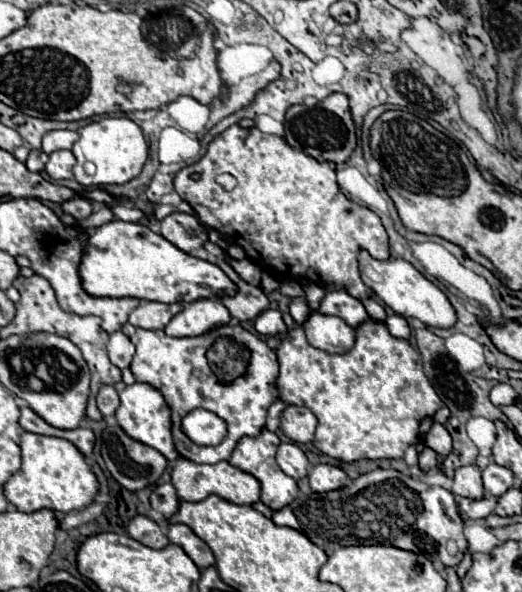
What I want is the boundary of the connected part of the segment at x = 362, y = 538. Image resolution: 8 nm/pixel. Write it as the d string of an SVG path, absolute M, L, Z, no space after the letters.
M376 469L372 473L360 475L354 479L348 487L342 487L338 491L330 493L312 493L302 495L294 499L284 509L276 511L272 521L280 527L292 527L300 533L304 533L314 545L326 547L326 545L394 545L406 551L422 551L430 561L438 559L446 567L456 567L462 561L462 555L466 551L466 537L462 533L464 523L458 515L454 495L446 491L444 487L426 485L420 481L414 481L408 475L402 475L392 469Z

